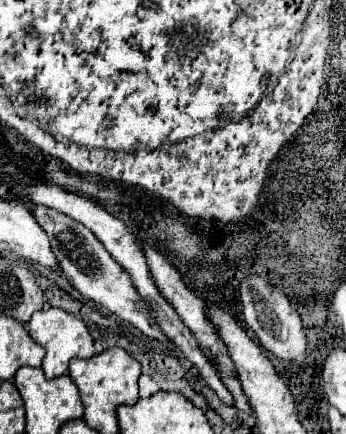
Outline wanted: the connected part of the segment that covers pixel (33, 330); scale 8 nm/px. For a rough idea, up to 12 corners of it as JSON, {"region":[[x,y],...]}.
{"region":[[49,308],[31,316],[29,336],[47,350],[47,378],[71,358],[95,356],[81,318]]}

